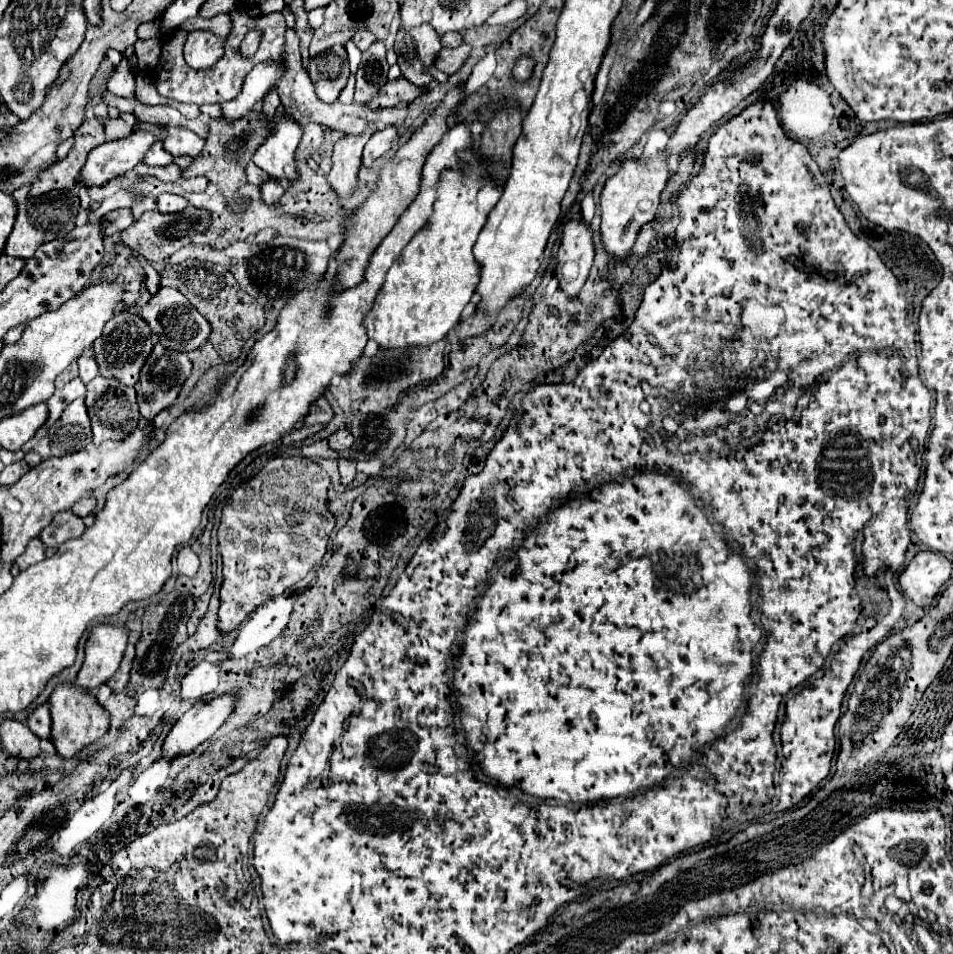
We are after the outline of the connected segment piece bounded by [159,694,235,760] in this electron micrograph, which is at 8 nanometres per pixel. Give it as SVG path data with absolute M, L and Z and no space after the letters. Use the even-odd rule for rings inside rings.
M223 694L207 704L193 706L179 716L163 740L163 754L159 760L175 760L195 750L229 718L233 702L233 694Z

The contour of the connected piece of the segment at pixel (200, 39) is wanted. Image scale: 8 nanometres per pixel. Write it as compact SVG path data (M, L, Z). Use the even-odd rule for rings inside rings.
M193 30L187 34L183 58L191 68L209 68L225 54L225 38L209 30Z

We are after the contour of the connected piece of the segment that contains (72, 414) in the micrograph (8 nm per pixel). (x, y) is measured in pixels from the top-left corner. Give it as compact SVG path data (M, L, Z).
M77 398L63 410L61 418L49 428L49 440L53 456L75 454L93 440L85 398Z

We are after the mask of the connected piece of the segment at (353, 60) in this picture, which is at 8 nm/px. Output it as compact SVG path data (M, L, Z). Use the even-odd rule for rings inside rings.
M349 40L345 44L345 50L347 50L347 56L349 56L349 64L351 64L351 72L357 72L357 66L361 62L361 50Z

